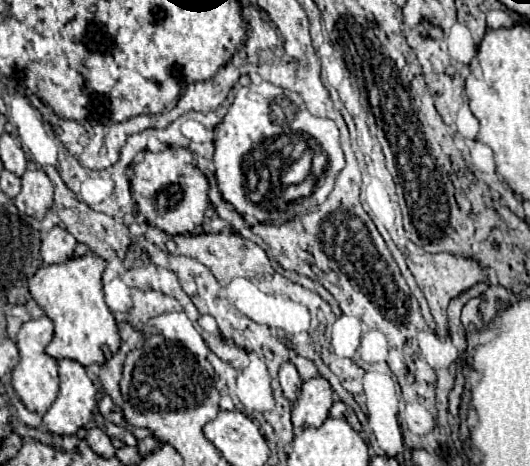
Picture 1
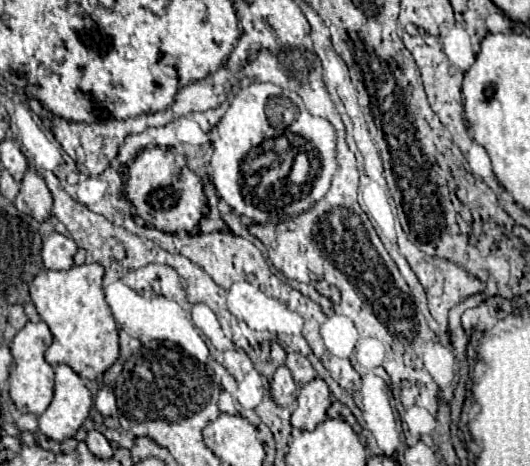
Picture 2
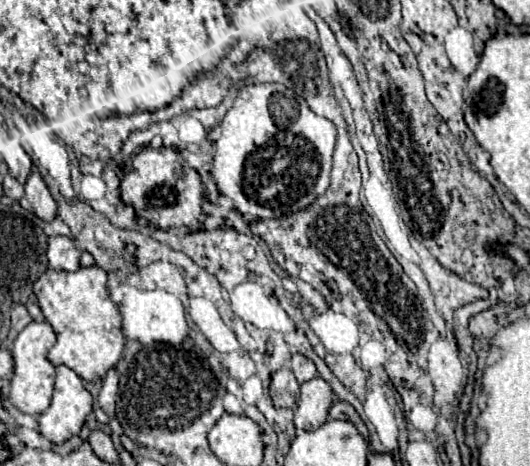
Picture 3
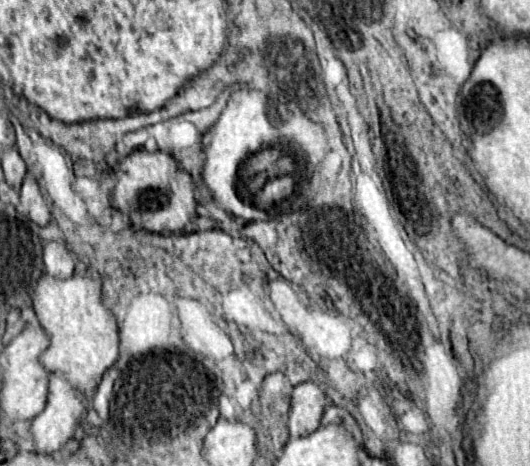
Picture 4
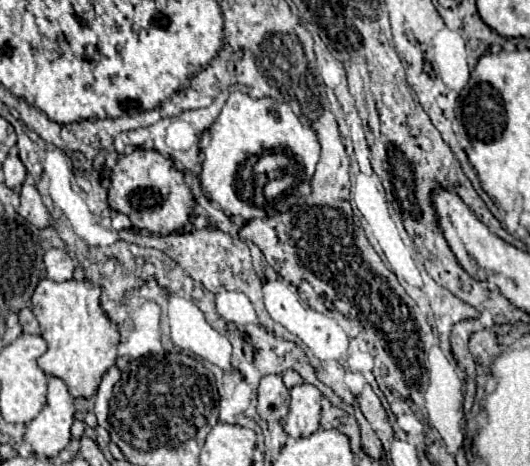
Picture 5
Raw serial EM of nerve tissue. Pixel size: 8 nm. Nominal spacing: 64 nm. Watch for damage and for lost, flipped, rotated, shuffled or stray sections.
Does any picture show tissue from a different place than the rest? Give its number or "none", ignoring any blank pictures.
none

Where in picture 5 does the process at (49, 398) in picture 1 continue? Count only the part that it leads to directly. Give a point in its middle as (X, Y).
(23, 387)

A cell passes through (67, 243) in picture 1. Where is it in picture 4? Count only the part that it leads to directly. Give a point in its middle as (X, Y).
(59, 262)

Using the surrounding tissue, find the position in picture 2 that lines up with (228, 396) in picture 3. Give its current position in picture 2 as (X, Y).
(223, 399)

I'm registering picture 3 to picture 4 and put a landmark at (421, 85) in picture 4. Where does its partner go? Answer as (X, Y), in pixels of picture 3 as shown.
(426, 82)

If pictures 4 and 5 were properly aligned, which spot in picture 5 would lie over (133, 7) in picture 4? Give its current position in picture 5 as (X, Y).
(133, 7)

